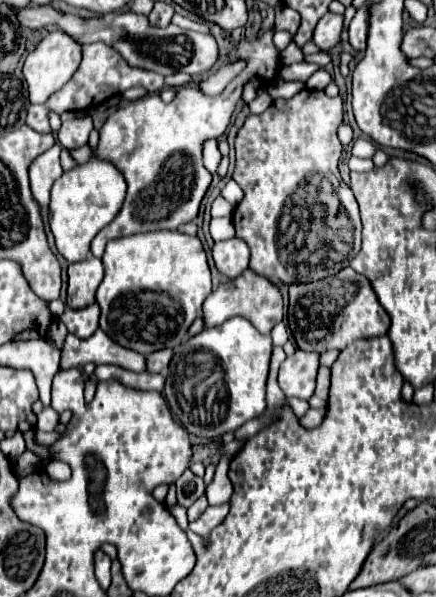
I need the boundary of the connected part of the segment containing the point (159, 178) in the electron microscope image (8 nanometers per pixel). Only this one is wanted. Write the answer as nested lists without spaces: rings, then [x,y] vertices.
[[[264,31],[254,41],[244,39],[230,49],[228,59],[242,59],[246,67],[220,95],[210,97],[202,93],[200,87],[180,87],[170,103],[164,103],[160,95],[146,95],[144,99],[130,101],[110,113],[100,129],[96,153],[102,159],[110,159],[124,173],[128,195],[118,217],[94,237],[94,257],[102,257],[110,239],[156,229],[176,229],[198,215],[200,203],[212,183],[212,175],[202,163],[204,141],[220,139],[228,129],[230,117],[242,101],[242,91],[248,81],[262,79],[264,83],[272,83],[278,77],[282,65],[272,37],[274,31]]]

